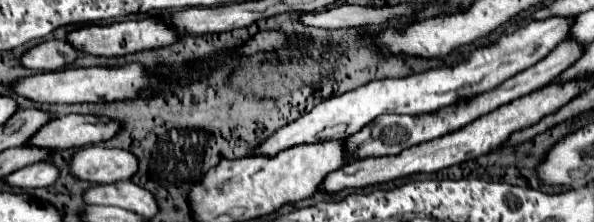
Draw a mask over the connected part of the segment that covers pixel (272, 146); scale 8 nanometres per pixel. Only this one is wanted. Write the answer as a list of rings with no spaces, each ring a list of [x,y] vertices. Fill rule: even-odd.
[[[548,17],[542,21],[532,21],[514,33],[502,35],[496,43],[476,49],[470,57],[454,67],[446,69],[428,69],[418,75],[410,75],[404,79],[382,79],[370,81],[354,91],[344,95],[336,95],[330,99],[320,101],[312,111],[302,115],[300,119],[292,121],[290,125],[278,129],[270,139],[266,139],[252,155],[270,155],[274,157],[278,151],[302,145],[302,143],[316,143],[326,139],[340,139],[358,133],[364,125],[374,121],[378,115],[416,115],[416,113],[432,113],[446,105],[458,101],[458,97],[470,97],[472,93],[484,93],[500,85],[502,81],[510,79],[512,75],[528,69],[530,65],[538,63],[546,53],[550,53],[558,43],[562,43],[568,33],[570,25],[574,25],[576,17]]]

